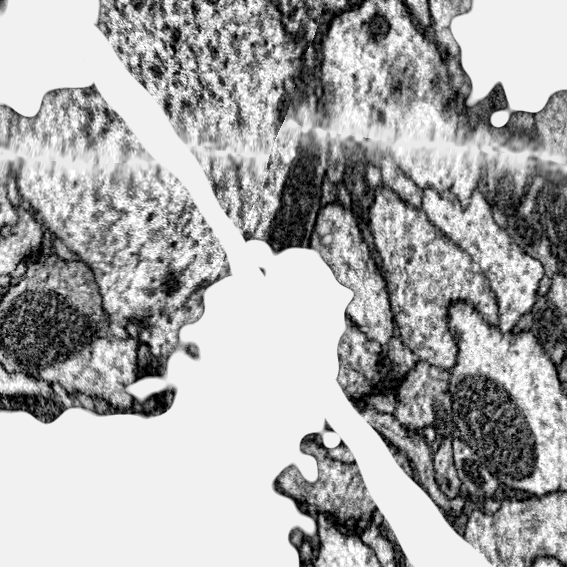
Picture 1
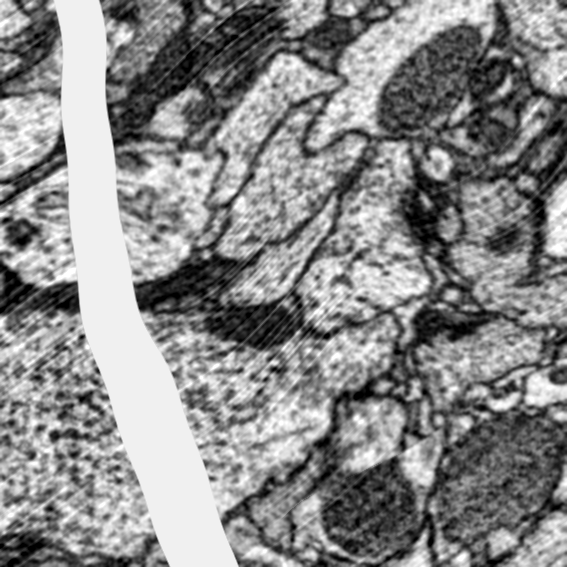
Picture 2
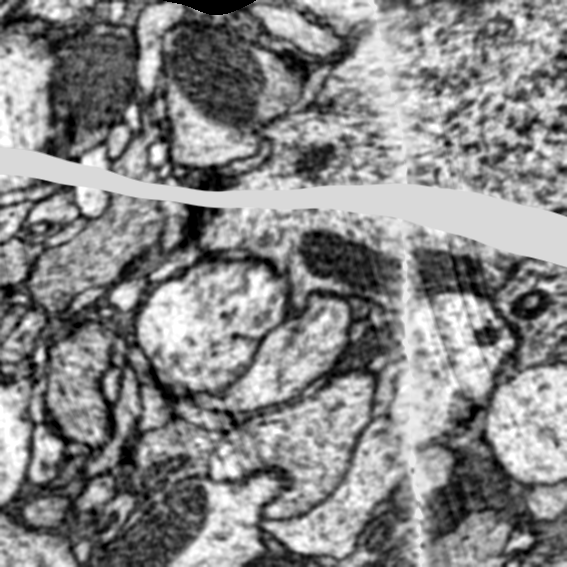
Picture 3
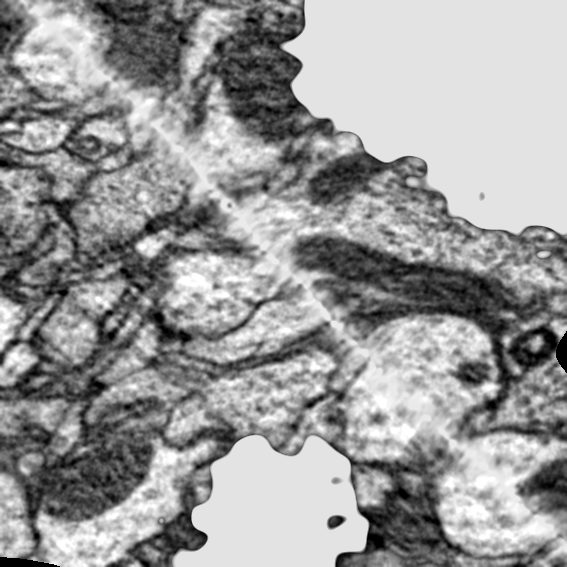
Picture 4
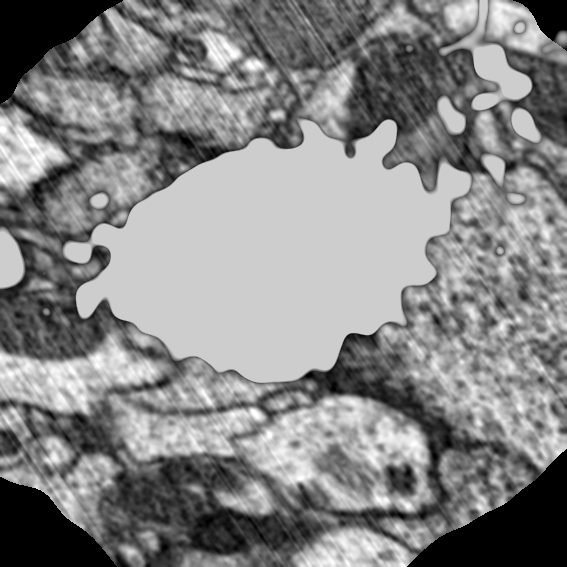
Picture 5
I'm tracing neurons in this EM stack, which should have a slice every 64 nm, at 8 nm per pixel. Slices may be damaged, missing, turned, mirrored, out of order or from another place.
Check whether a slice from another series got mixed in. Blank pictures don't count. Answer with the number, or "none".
none

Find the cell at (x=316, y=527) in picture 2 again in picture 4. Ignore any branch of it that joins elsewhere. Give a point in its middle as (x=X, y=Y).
(x=267, y=90)

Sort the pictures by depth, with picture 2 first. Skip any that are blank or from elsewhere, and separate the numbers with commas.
2, 5, 1, 3, 4

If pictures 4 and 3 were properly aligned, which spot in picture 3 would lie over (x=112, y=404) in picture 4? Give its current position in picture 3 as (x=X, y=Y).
(x=147, y=467)

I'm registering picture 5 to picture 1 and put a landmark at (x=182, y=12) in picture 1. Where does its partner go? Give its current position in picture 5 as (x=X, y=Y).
(x=559, y=376)

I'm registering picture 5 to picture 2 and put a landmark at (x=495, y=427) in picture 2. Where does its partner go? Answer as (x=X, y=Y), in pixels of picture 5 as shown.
(x=276, y=55)

